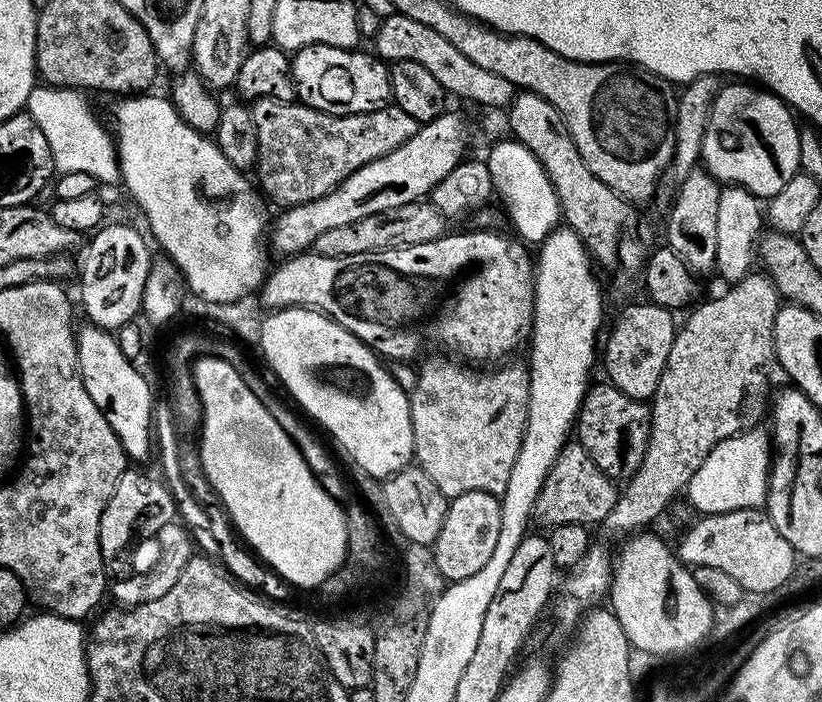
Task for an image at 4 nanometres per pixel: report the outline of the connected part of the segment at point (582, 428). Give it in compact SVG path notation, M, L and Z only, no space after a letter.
M611 382L593 383L584 394L580 415L574 425L575 439L594 458L598 470L602 470L614 482L627 482L636 475L644 461L648 433L652 430L652 410L643 400L635 400Z

